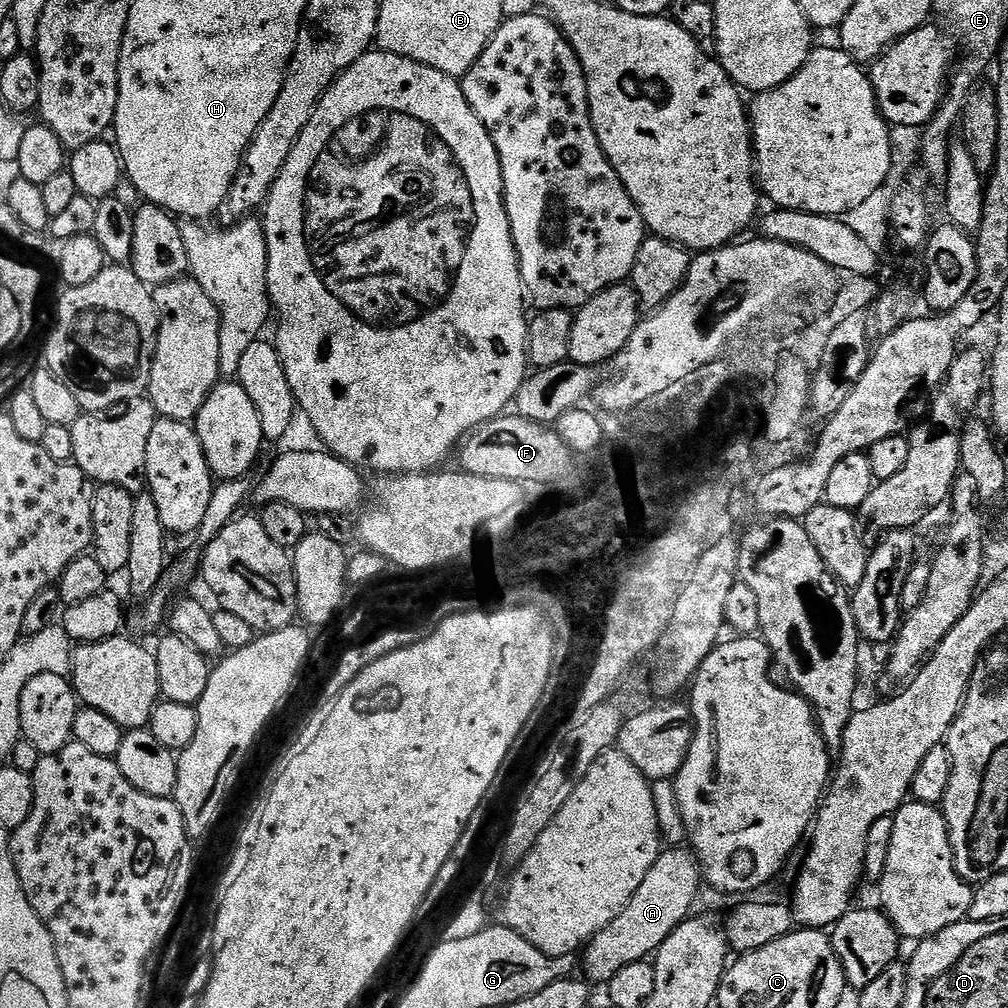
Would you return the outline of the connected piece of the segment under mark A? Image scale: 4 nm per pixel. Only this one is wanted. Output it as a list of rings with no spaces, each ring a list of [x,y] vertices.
[[[669,847],[661,851],[656,865],[646,874],[638,894],[630,898],[626,910],[610,922],[599,934],[588,941],[582,952],[582,972],[593,985],[607,985],[608,981],[630,962],[648,960],[670,938],[670,934],[682,921],[693,915],[696,895],[702,888],[702,869],[695,855],[687,847]]]

